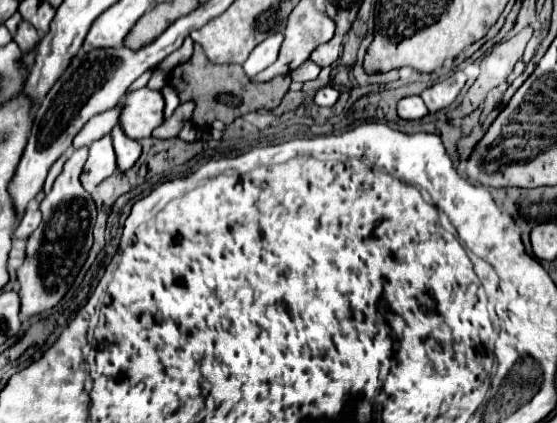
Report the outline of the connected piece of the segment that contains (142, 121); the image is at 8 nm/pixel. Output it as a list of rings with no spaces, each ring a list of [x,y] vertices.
[[[149,87],[127,93],[119,121],[123,133],[131,139],[149,137],[151,131],[163,123],[163,107],[161,93]]]

